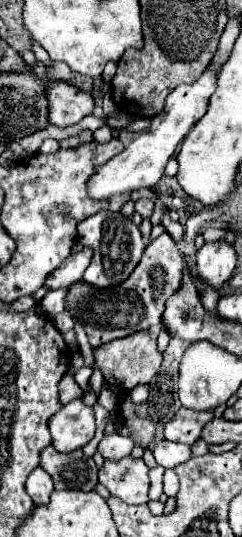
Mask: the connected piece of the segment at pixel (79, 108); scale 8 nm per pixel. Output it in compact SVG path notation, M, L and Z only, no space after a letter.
M50 83L48 87L50 123L56 127L68 127L80 123L94 109L94 99L68 83Z

